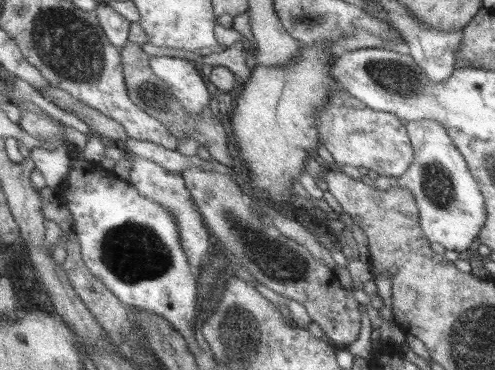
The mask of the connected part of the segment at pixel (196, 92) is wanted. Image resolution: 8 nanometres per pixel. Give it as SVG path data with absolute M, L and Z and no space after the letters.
M149 56L148 65L172 90L187 113L200 114L202 108L209 106L212 96L210 90L188 59L170 56Z

